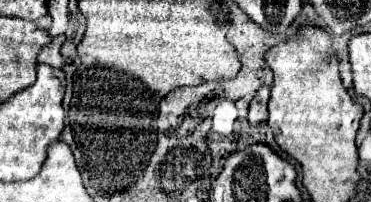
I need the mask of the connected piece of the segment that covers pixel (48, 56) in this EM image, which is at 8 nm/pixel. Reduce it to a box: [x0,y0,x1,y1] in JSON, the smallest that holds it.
[38,35,66,67]

